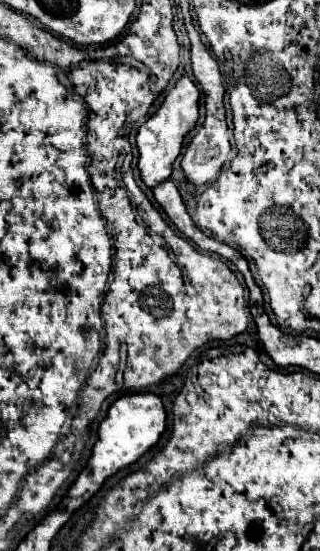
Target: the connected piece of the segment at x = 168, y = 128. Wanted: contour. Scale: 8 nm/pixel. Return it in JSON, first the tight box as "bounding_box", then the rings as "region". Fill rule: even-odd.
{"bounding_box":[136,74,200,188],"region":[[[184,74],[174,84],[174,88],[166,94],[166,98],[160,104],[160,108],[156,110],[156,114],[152,114],[138,128],[138,134],[136,134],[136,146],[138,146],[138,152],[140,152],[138,168],[140,168],[140,178],[142,178],[142,182],[148,188],[152,188],[158,182],[170,178],[170,174],[172,174],[172,162],[180,154],[182,140],[194,128],[194,124],[198,120],[198,98],[200,98],[200,92],[198,92],[196,84],[192,82],[192,78],[188,78]]]}

